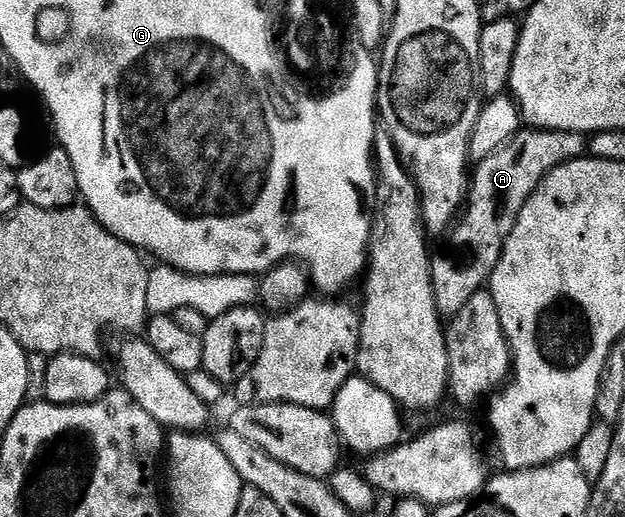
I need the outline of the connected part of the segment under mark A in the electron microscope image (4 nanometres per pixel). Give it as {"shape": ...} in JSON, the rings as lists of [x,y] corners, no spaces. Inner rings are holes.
{"shape":[[[523,128],[508,144],[473,167],[470,192],[460,214],[460,221],[449,231],[454,246],[446,246],[430,259],[436,308],[449,320],[472,300],[477,290],[489,283],[492,272],[504,252],[504,244],[516,228],[524,204],[553,170],[588,154],[587,135]]]}

